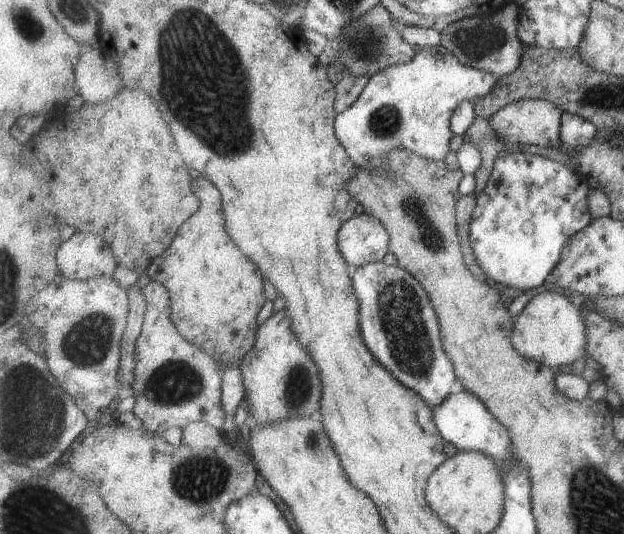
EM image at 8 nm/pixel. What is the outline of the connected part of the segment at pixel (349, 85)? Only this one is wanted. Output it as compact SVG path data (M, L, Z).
M329 64L331 80L335 82L335 110L337 113L345 111L361 96L365 85L371 80L371 76L364 78L353 76L347 70L343 70L339 64Z

